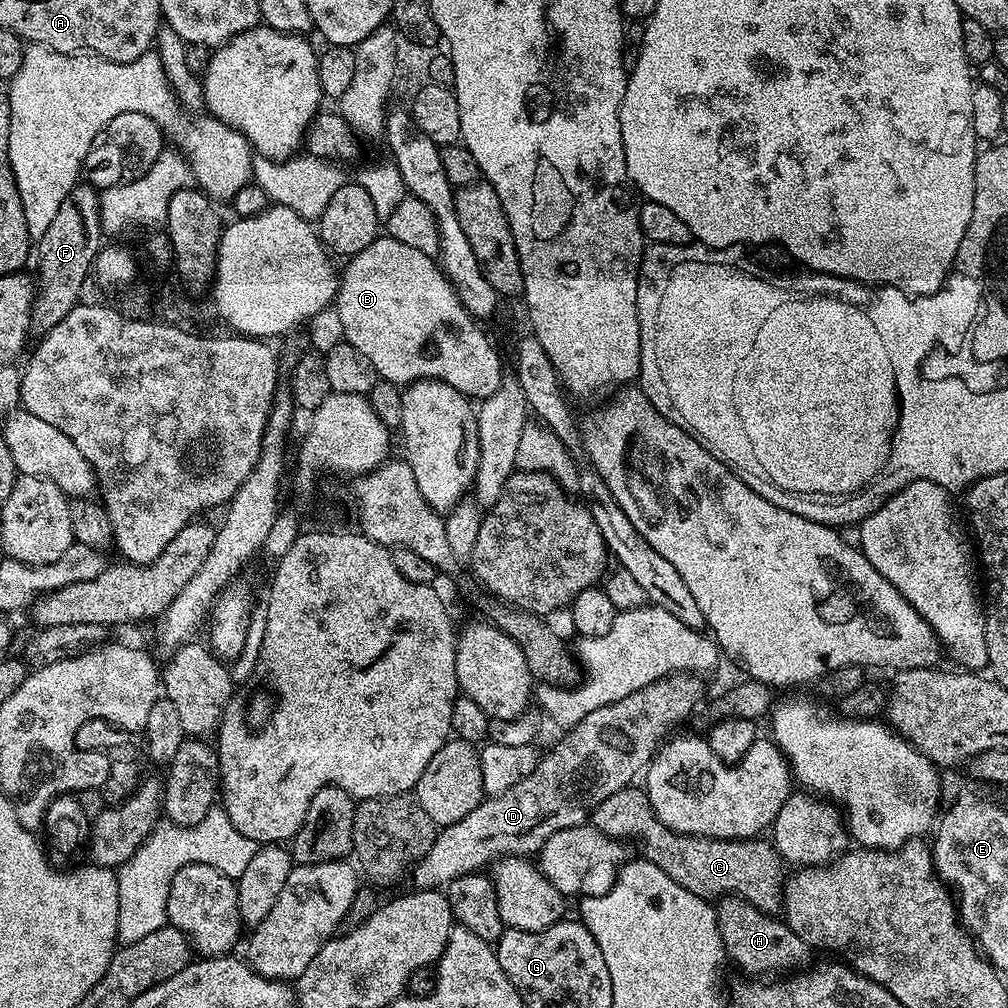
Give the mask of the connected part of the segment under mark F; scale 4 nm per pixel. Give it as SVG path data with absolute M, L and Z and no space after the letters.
M78 182L66 194L62 206L58 206L58 214L54 214L54 222L46 226L46 234L38 237L38 252L40 248L40 280L36 284L36 301L32 304L32 326L37 333L49 332L70 310L74 310L81 303L80 291L84 288L84 279L93 271L96 255L102 247L102 233L99 218L100 192L87 182Z

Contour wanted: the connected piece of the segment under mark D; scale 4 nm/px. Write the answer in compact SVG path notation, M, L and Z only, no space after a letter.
M675 672L650 682L618 702L611 702L586 714L586 718L561 735L564 737L545 756L543 753L537 759L534 770L526 774L522 782L514 782L510 790L483 799L461 821L441 827L428 853L411 869L410 877L416 883L413 885L420 890L443 889L454 878L483 869L483 864L489 865L507 855L527 857L539 853L550 834L585 823L602 798L610 798L610 794L618 794L618 790L629 787L635 781L632 779L647 769L668 728L680 723L695 710L696 703L704 696L704 684L700 680L703 679L691 672Z

